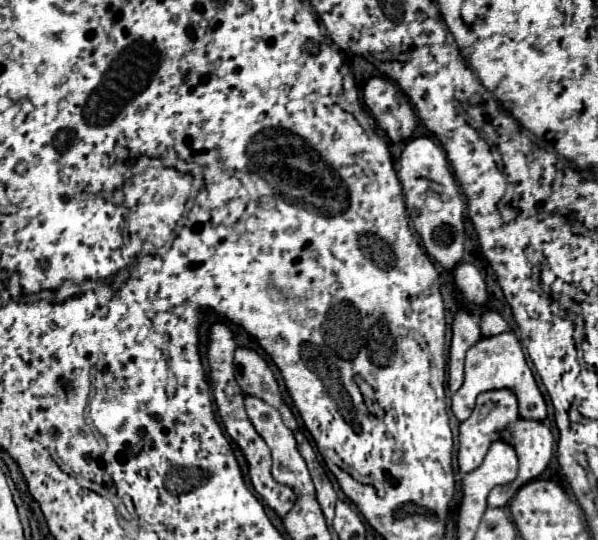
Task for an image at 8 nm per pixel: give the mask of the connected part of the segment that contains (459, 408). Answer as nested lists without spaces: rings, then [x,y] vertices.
[[[502,332],[498,336],[490,336],[480,340],[476,346],[472,346],[466,354],[466,376],[462,388],[452,396],[452,412],[458,420],[466,420],[470,416],[470,410],[474,408],[474,400],[480,392],[486,390],[499,390],[510,388],[516,390],[516,398],[520,402],[520,416],[522,418],[534,418],[544,420],[546,418],[546,404],[544,398],[534,382],[534,376],[526,364],[524,352],[520,342],[516,340],[514,332]]]

